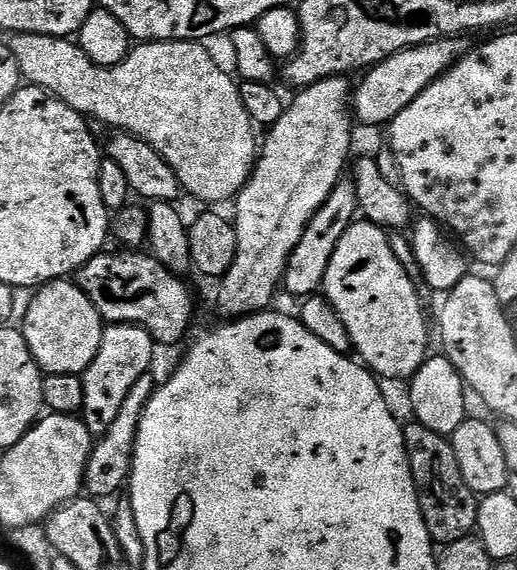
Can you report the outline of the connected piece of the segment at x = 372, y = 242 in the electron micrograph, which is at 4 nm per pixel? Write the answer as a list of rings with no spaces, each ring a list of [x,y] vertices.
[[[354,222],[342,234],[334,253],[331,254],[325,277],[321,282],[325,299],[339,314],[347,330],[352,351],[354,353],[357,351],[360,363],[382,381],[408,381],[421,369],[431,352],[429,349],[431,324],[430,321],[429,324],[425,321],[421,298],[413,284],[415,284],[414,277],[408,275],[392,253],[386,229],[368,222]]]

